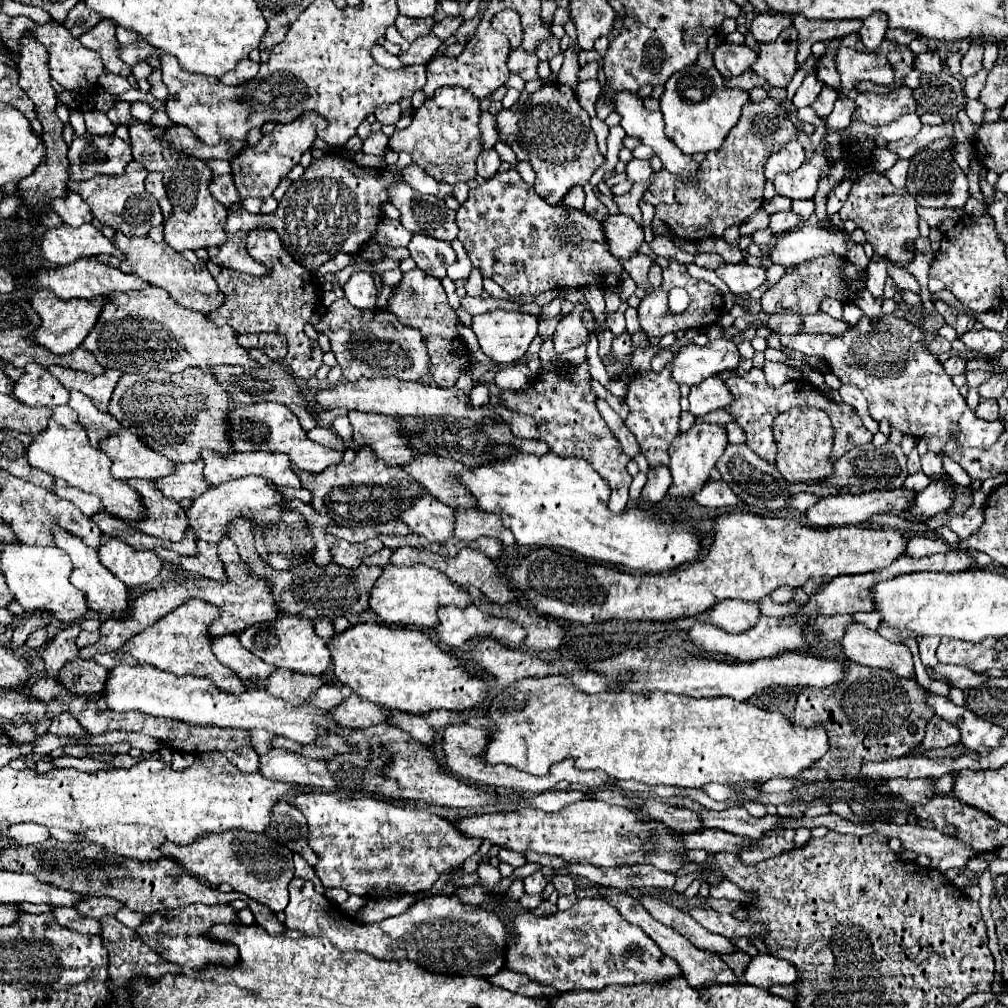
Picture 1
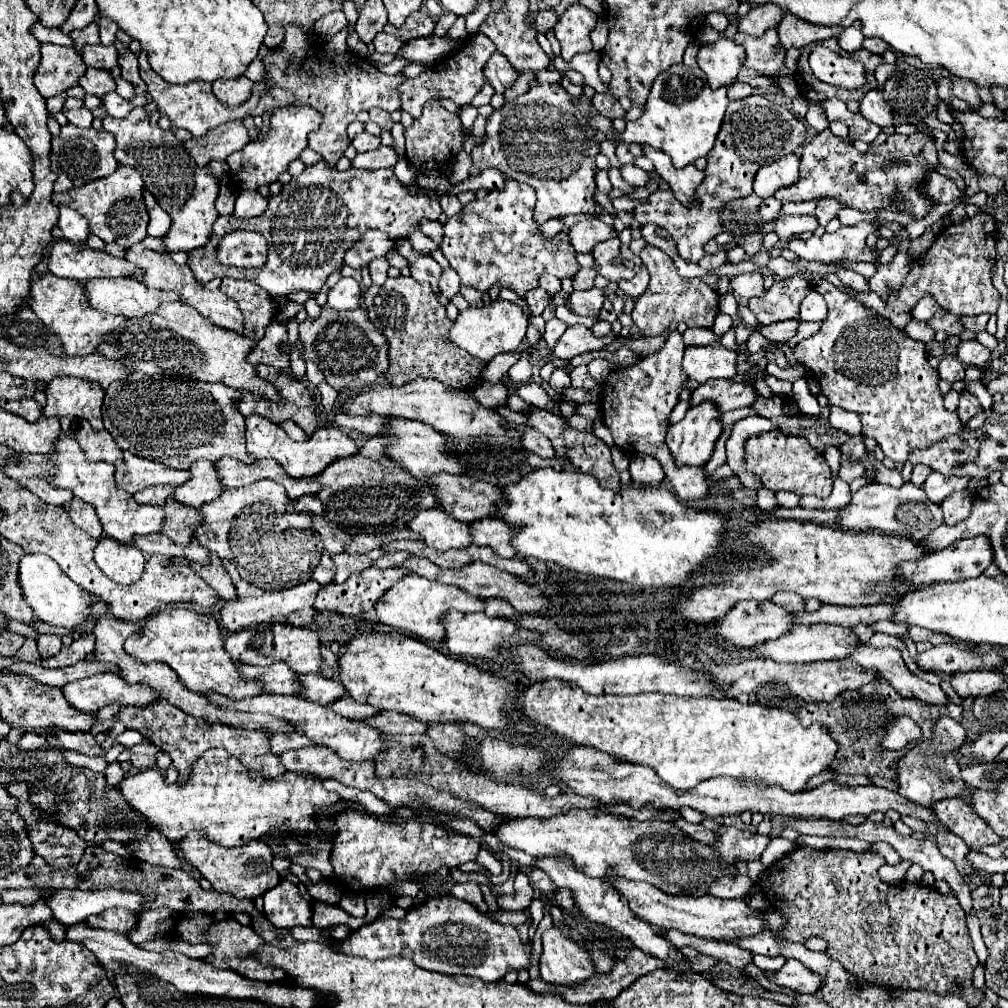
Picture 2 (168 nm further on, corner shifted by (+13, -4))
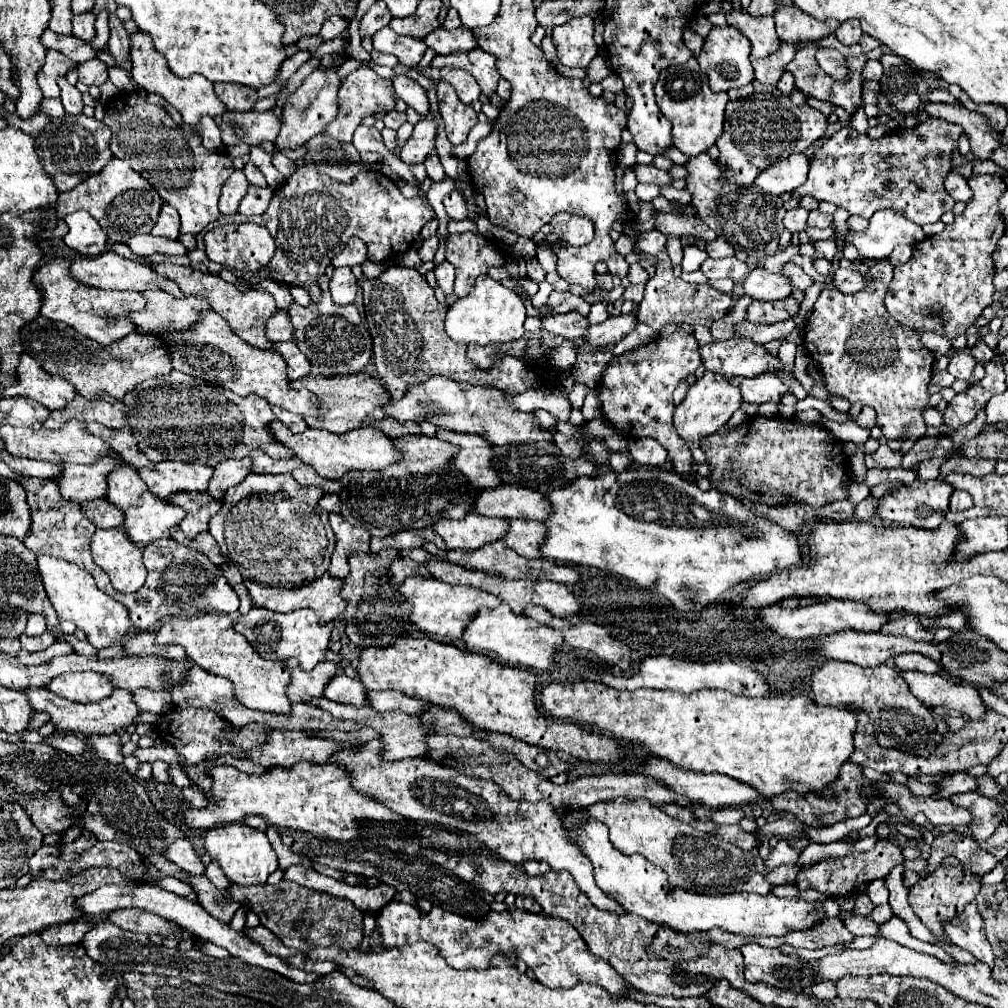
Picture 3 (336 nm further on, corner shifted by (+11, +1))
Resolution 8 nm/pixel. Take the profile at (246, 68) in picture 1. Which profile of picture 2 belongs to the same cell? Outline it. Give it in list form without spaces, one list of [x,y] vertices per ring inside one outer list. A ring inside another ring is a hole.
[[[246,76],[212,82],[214,96],[226,106],[238,106],[246,102],[250,98],[250,90],[252,90],[252,80],[248,80]]]

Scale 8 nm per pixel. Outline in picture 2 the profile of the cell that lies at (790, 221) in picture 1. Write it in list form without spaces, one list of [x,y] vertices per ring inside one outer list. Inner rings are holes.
[[[782,216],[778,222],[774,222],[774,232],[782,238],[794,238],[802,232],[814,232],[818,226],[814,216]]]

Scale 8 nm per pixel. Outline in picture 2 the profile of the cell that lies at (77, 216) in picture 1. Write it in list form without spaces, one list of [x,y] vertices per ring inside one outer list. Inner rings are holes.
[[[60,206],[58,228],[64,232],[64,236],[68,238],[68,242],[72,242],[76,246],[84,246],[86,240],[88,240],[88,236],[90,236],[88,222],[84,220],[84,216],[80,216],[70,206]]]

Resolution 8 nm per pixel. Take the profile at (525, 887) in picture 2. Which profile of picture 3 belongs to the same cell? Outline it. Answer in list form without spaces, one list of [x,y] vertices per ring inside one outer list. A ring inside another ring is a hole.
[[[517,895],[514,905],[517,909],[522,909],[522,911],[532,911],[535,914],[542,912],[541,905],[536,903],[536,900],[532,899],[531,896]]]

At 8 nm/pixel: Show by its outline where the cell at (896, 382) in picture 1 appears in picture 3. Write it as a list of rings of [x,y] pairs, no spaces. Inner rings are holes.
[[[884,259],[878,265],[870,267],[868,275],[872,275],[872,283],[864,291],[852,295],[842,295],[838,289],[822,289],[804,329],[804,347],[810,353],[810,359],[816,361],[816,365],[820,367],[826,387],[834,397],[846,399],[850,405],[870,405],[876,411],[876,425],[886,439],[918,441],[928,429],[924,421],[924,411],[930,405],[928,383],[932,375],[934,355],[920,343],[918,335],[910,327],[892,319],[892,315],[888,315],[884,307],[884,295],[888,283],[892,281],[892,265]]]

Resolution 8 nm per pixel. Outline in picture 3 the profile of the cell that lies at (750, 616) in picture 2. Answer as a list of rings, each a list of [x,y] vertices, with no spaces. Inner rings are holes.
[[[830,599],[826,603],[816,603],[810,607],[796,607],[796,609],[784,609],[778,603],[762,607],[760,609],[760,619],[762,623],[778,633],[778,637],[796,637],[796,639],[808,639],[816,637],[822,633],[836,633],[842,629],[854,629],[854,631],[880,631],[880,627],[886,623],[886,617],[880,613],[870,611],[864,603],[848,603],[848,601],[838,601]]]

